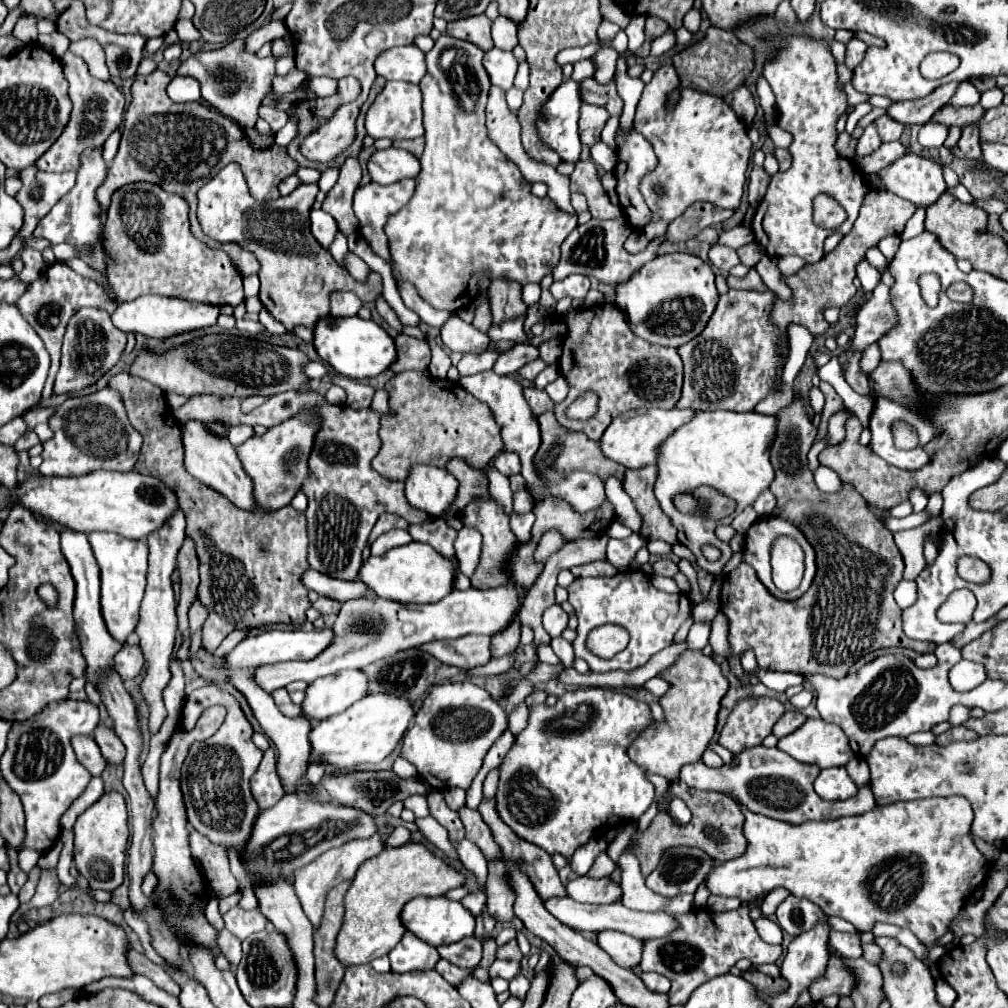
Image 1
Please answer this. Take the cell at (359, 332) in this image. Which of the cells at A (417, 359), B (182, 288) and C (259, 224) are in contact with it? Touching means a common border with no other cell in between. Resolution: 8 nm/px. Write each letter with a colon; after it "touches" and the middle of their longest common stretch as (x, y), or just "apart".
A: touches (396, 353)
B: apart
C: touches (318, 319)

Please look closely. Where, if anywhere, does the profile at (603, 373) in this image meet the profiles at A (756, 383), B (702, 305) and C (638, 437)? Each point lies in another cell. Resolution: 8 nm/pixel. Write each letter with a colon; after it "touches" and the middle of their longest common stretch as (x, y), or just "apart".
A: touches (683, 376)
B: touches (637, 334)
C: touches (634, 409)

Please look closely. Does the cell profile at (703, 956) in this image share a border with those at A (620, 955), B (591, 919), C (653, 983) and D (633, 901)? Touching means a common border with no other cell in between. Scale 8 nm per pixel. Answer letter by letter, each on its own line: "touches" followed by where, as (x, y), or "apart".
A: touches (641, 953)
B: touches (665, 934)
C: touches (660, 974)
D: touches (682, 912)

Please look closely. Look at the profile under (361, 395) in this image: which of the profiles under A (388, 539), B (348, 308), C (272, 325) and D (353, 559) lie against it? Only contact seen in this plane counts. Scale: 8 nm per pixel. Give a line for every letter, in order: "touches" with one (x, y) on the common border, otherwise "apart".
A: apart
B: apart
C: apart
D: touches (356, 408)

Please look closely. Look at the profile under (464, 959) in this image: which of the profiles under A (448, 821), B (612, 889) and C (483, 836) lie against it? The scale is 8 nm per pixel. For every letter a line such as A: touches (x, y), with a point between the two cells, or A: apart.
A: apart
B: apart
C: apart

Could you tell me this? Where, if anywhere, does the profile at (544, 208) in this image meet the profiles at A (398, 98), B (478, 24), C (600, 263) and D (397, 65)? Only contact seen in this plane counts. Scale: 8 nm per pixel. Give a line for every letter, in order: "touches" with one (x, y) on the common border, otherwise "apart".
A: touches (421, 109)
B: touches (466, 40)
C: touches (560, 246)
D: touches (426, 68)

